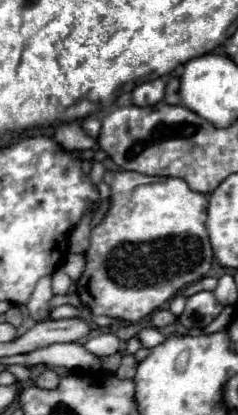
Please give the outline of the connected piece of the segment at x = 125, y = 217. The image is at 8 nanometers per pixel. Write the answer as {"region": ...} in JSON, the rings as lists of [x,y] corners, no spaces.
{"region":[[[106,170],[104,180],[112,188],[112,204],[104,222],[92,228],[92,244],[84,252],[84,284],[78,286],[78,294],[96,316],[138,322],[140,318],[148,316],[164,302],[180,294],[182,288],[206,276],[206,272],[210,270],[214,258],[206,232],[208,198],[200,192],[190,190],[182,178],[142,176],[138,172]]]}

